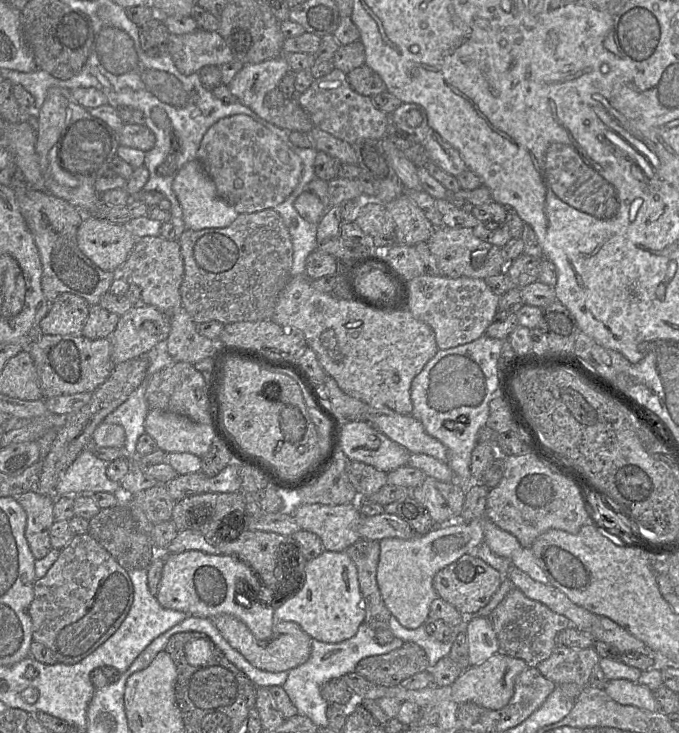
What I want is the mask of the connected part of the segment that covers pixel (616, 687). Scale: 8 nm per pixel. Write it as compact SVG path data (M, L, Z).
M627 679L608 680L604 692L615 702L652 712L662 712L661 706L648 687Z

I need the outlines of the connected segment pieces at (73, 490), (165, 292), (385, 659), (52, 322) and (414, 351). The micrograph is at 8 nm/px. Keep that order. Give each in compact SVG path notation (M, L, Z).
M85 448L59 479L54 490L54 497L92 495L100 492L122 496L119 482L111 481L106 475L107 464L96 457L89 448Z
M160 235L136 239L118 275L129 285L135 284L141 288L141 303L154 306L169 316L182 307L180 285L184 277L184 264L178 241L167 240Z
M404 642L401 647L387 654L367 657L356 666L355 673L377 686L395 687L409 677L429 670L428 657L422 647L414 642Z
M72 293L60 294L41 319L38 331L43 335L82 335L89 313L89 303Z
M305 274L289 279L278 296L271 320L286 329L302 331L307 346L315 351L327 376L333 378L344 393L371 407L389 408L401 415L412 414L412 380L438 351L434 331L416 319L405 305L396 308L370 307L350 298L338 299L331 293L315 289Z

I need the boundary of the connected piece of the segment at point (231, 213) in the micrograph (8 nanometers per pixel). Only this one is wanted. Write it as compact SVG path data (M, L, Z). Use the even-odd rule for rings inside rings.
M197 159L182 166L172 183L172 189L181 205L186 229L224 228L239 215L233 207L219 197L215 183Z

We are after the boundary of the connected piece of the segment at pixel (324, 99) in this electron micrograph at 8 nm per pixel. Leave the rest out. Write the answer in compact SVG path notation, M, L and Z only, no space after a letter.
M336 68L324 77L314 79L308 89L297 96L296 101L309 115L313 128L328 132L352 146L358 140L384 139L390 124L390 114L377 109L371 97L354 91L347 74Z

